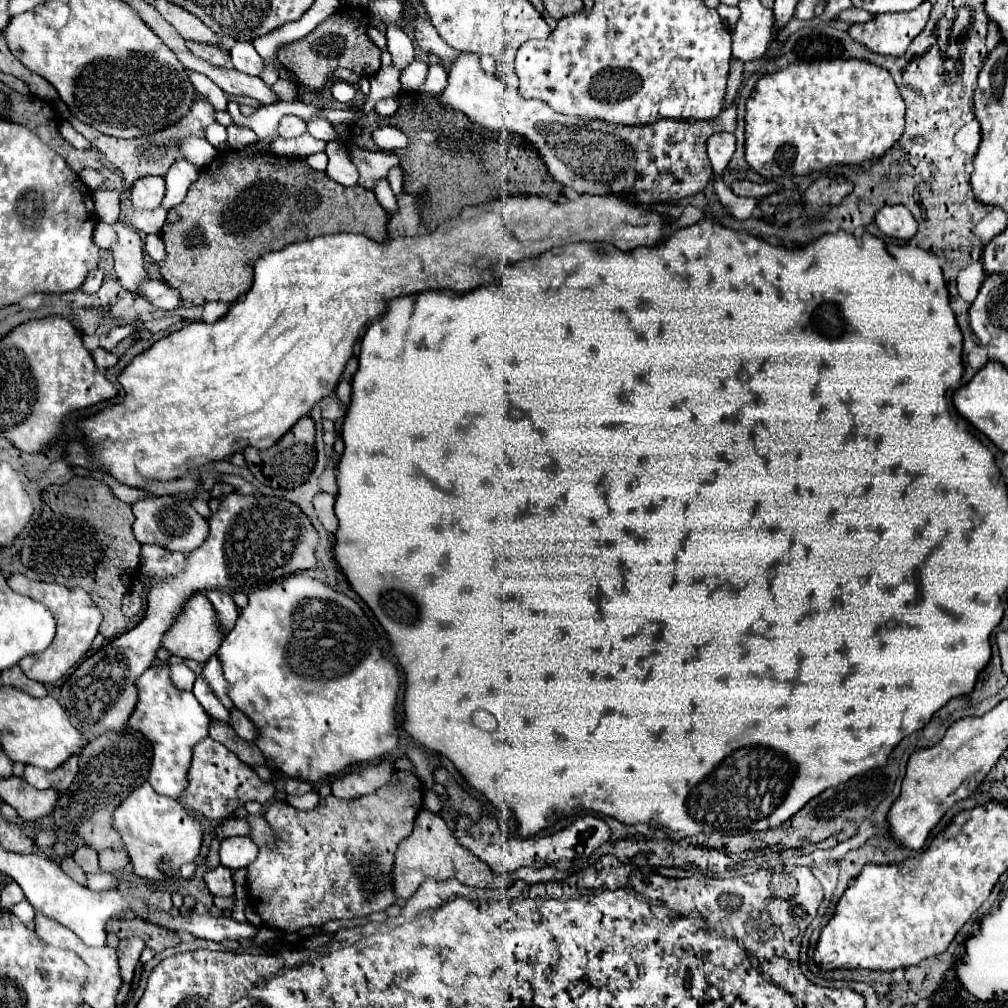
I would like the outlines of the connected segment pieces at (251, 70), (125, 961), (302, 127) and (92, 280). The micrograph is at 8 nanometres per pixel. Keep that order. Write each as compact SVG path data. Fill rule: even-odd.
M237 41L230 50L233 67L245 74L259 76L264 68L263 59L249 41Z
M128 938L128 940L120 940L116 954L118 954L118 966L120 966L120 976L124 980L124 984L128 984L134 976L134 968L140 960L140 954L144 950L144 942L140 942L140 938Z
M284 116L278 124L278 132L276 138L296 138L302 136L306 132L306 122L298 116Z
M100 270L88 272L88 278L84 280L82 290L84 290L84 292L96 292L96 290L102 286L102 276L104 276L104 272L100 272Z

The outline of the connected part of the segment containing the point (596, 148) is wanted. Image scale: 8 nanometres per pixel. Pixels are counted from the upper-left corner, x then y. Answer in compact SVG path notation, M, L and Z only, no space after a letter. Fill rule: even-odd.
M460 52L458 60L454 60L454 64L450 66L450 80L440 96L440 102L452 106L454 110L464 112L468 118L472 118L472 122L478 122L488 130L512 130L524 136L540 152L554 180L576 190L578 194L592 194L592 196L630 194L634 196L636 204L672 202L702 192L712 178L712 166L706 154L708 138L716 132L736 130L736 104L730 104L724 110L724 114L720 114L720 118L712 118L712 122L702 122L702 132L698 120L694 124L664 120L664 122L656 122L656 126L620 126L604 120L564 116L560 112L554 112L542 100L522 98L518 88L510 88L498 76L486 74L480 66L480 56L472 52Z

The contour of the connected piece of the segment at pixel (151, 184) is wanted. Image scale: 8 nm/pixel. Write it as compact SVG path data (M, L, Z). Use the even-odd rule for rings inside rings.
M148 176L134 182L130 190L130 202L140 210L154 210L160 206L166 194L166 184L162 176Z

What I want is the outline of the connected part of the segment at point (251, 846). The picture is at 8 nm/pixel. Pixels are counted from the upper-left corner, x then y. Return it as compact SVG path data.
M248 836L226 838L220 844L222 866L228 866L230 870L246 868L250 862L256 860L256 856L258 856L258 846Z

